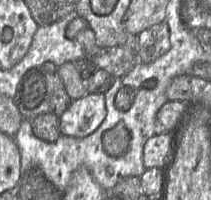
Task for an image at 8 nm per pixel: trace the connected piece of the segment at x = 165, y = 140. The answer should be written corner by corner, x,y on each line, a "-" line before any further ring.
177,131
155,134
143,148
143,164
147,168
164,168
175,156
178,141

